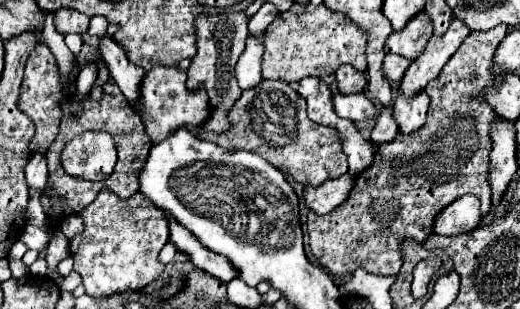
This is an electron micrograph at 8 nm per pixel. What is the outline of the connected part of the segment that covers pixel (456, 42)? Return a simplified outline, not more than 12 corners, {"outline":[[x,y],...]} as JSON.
{"outline":[[453,16],[445,36],[433,34],[399,84],[409,96],[457,52],[471,30]]}

